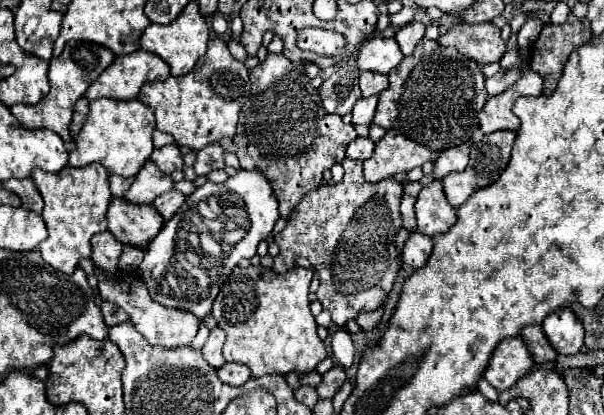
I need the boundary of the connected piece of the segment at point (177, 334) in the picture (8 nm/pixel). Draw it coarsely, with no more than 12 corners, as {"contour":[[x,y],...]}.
{"contour":[[95,267],[99,295],[151,345],[189,345],[193,313],[155,303],[133,271]]}

